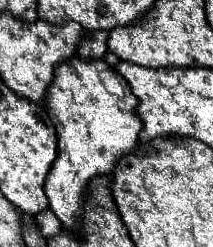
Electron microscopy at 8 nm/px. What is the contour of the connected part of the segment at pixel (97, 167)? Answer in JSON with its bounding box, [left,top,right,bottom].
[44,57,142,229]

